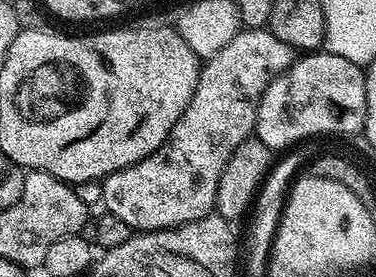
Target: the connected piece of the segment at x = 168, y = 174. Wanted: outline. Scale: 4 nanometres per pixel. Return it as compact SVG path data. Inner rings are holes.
M244 28L240 33L234 36L234 40L230 40L230 44L226 44L226 48L222 48L222 52L218 52L214 57L207 59L201 65L200 75L198 76L198 88L194 92L194 96L190 96L190 104L186 104L186 112L182 112L182 116L178 116L178 124L174 124L174 128L170 128L170 136L166 136L166 140L155 152L150 156L146 156L142 160L138 160L138 164L130 164L126 168L122 168L118 172L114 172L108 178L103 179L104 196L102 206L109 214L113 214L123 223L127 224L132 232L143 232L145 230L169 230L175 226L186 224L190 220L198 220L205 218L208 214L213 213L216 205L216 193L218 192L218 180L222 180L222 168L226 168L226 160L230 160L230 156L234 156L234 148L238 148L238 144L242 144L242 140L246 140L256 128L256 117L258 116L258 104L262 100L262 96L266 92L266 88L270 83L283 74L294 61L294 49L290 44L283 43L278 40L267 28Z

